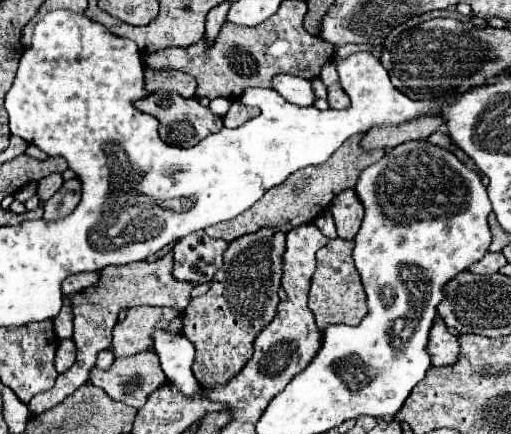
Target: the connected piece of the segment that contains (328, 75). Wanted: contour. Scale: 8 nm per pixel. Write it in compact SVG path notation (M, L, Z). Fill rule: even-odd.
M327 62L327 64L323 66L323 70L321 70L321 80L323 80L325 86L329 86L329 84L333 84L333 82L339 80L339 74L337 74L337 66L335 66L335 62Z

